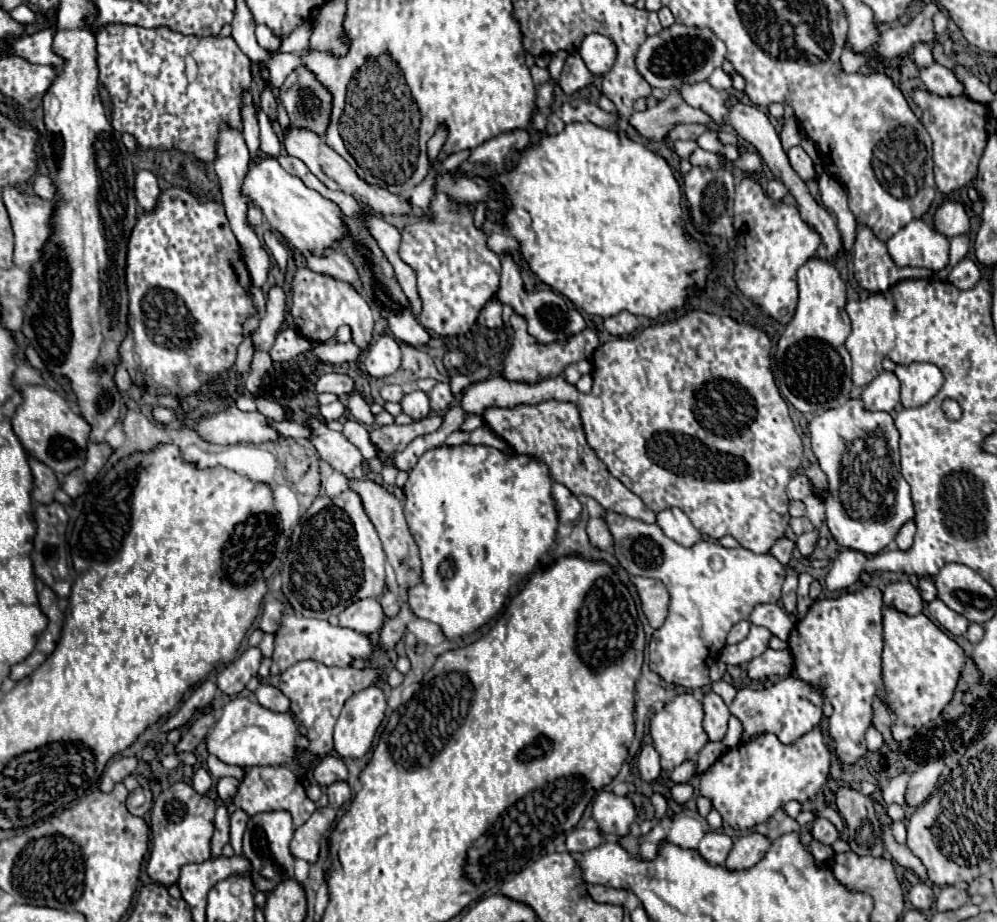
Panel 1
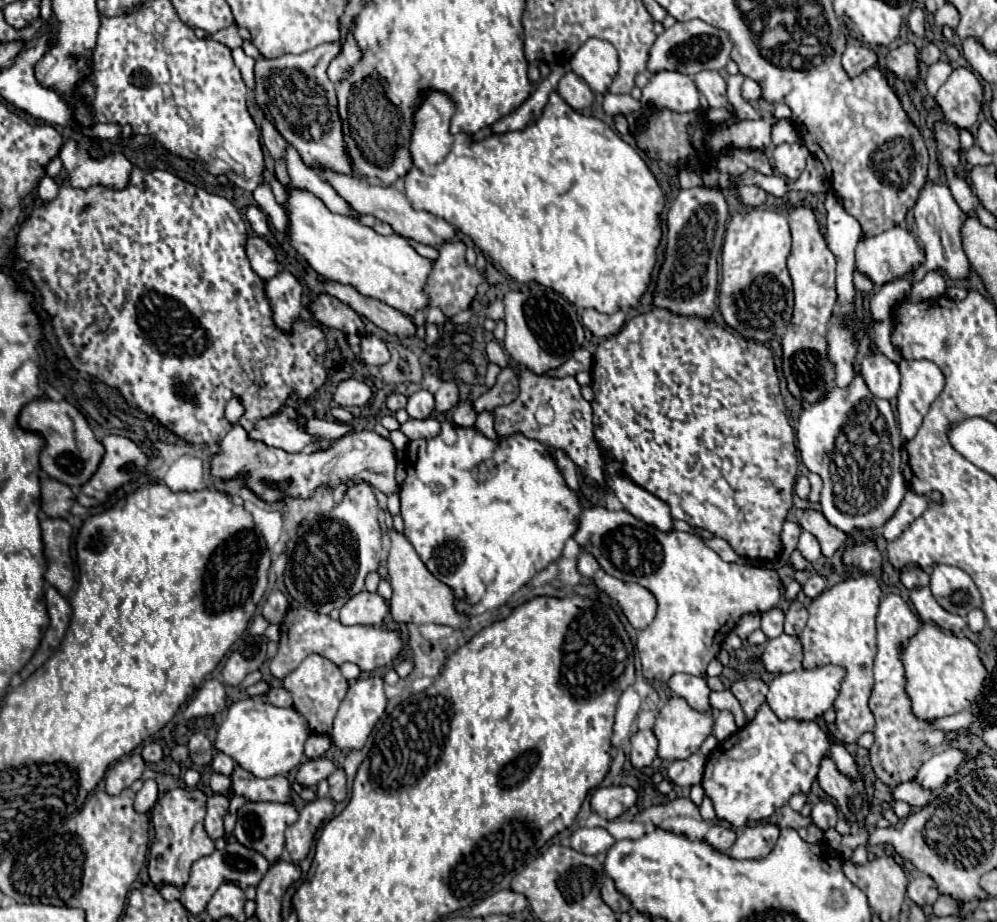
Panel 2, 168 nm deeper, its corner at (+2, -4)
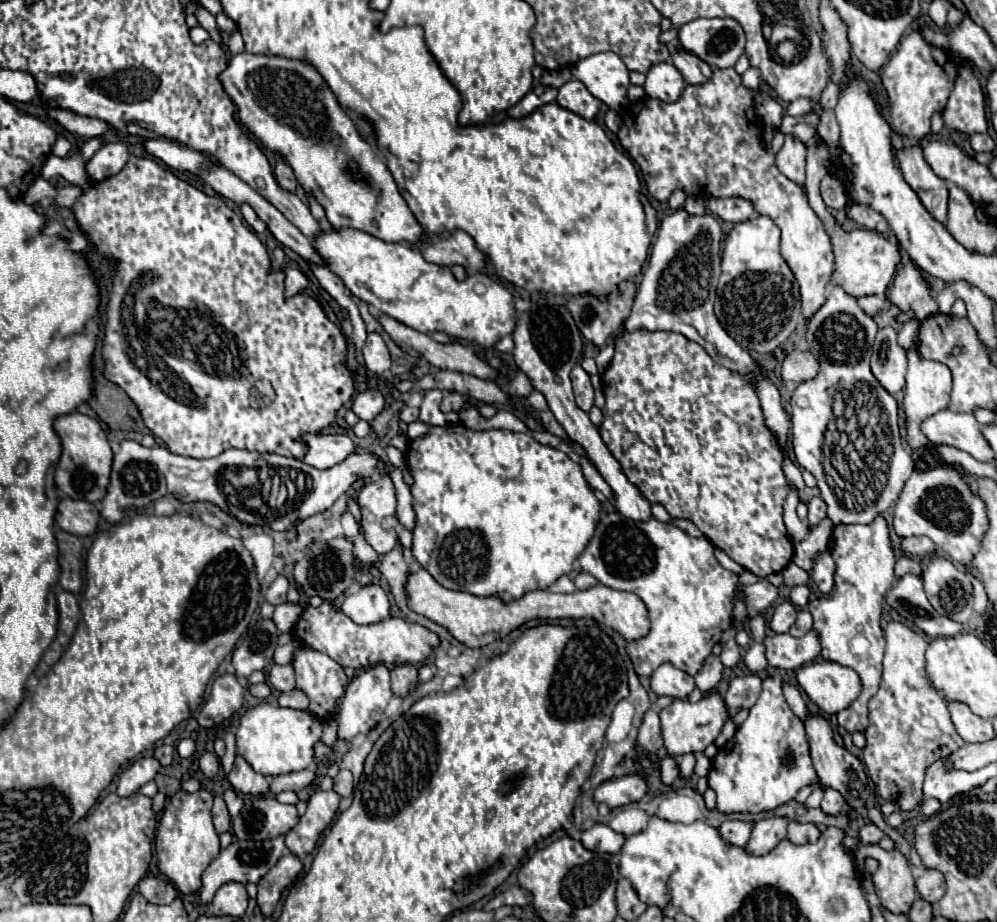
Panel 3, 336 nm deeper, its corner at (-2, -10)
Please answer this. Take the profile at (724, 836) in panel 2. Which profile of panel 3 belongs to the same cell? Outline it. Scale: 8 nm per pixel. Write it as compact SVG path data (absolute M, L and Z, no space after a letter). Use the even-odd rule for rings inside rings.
M739 819L725 821L719 827L723 839L727 843L731 843L731 845L737 845L737 847L745 847L747 845L747 841L751 837L751 829L753 829L751 821L739 821Z

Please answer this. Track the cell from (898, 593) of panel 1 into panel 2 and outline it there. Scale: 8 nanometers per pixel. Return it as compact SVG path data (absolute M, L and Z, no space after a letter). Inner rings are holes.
M885 595L877 613L877 657L875 657L875 685L869 699L869 709L875 715L875 745L869 749L875 775L889 787L901 781L913 781L919 767L933 755L947 749L947 735L919 721L911 713L911 701L905 693L905 673L899 661L901 643L917 633L921 621L901 595Z

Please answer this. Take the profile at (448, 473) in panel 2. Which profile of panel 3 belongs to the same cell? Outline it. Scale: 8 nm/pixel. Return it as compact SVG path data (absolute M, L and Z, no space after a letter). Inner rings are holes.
M463 423L447 425L447 427L433 427L425 437L411 441L409 455L407 455L407 467L413 475L415 483L411 487L413 495L413 507L417 513L417 525L413 531L413 555L425 567L433 579L449 589L455 591L467 591L477 597L499 597L503 601L513 601L523 597L529 591L535 589L547 589L551 587L561 575L569 575L573 571L573 561L585 551L587 543L591 541L591 535L595 533L595 527L599 523L601 515L601 503L593 495L593 489L589 487L581 465L573 461L567 453L537 443L531 435L525 433L513 433L503 429L489 429L489 431L473 431L467 429Z

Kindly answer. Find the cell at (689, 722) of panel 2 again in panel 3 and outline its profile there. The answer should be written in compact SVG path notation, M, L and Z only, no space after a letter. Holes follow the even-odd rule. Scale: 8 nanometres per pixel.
M715 689L705 693L705 697L699 699L697 703L685 703L679 699L673 701L669 707L661 709L661 729L669 755L677 757L685 753L701 753L707 745L711 745L717 739L727 719L729 719L727 705Z

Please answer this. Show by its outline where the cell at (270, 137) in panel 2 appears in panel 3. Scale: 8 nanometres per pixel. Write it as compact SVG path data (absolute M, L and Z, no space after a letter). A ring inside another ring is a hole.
M277 157L277 167L275 167L275 177L277 177L277 183L285 189L285 191L289 191L289 193L295 193L295 187L297 187L297 179L295 179L295 175L293 175L293 171L291 171L291 167L281 159L281 157Z

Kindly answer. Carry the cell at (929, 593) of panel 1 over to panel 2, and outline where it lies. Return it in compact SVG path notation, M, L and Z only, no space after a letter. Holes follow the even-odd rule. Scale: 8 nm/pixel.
M913 567L913 569L905 569L901 573L901 583L907 587L907 589L917 589L919 585L927 587L929 585L929 575L919 569L919 567Z

